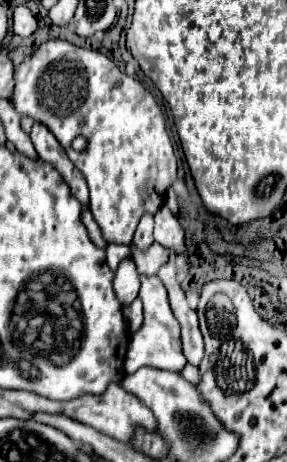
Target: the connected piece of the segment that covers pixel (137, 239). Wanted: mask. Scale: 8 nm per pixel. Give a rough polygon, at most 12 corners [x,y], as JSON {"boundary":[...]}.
{"boundary":[[145,214],[133,242],[147,250],[153,244],[153,216]]}

